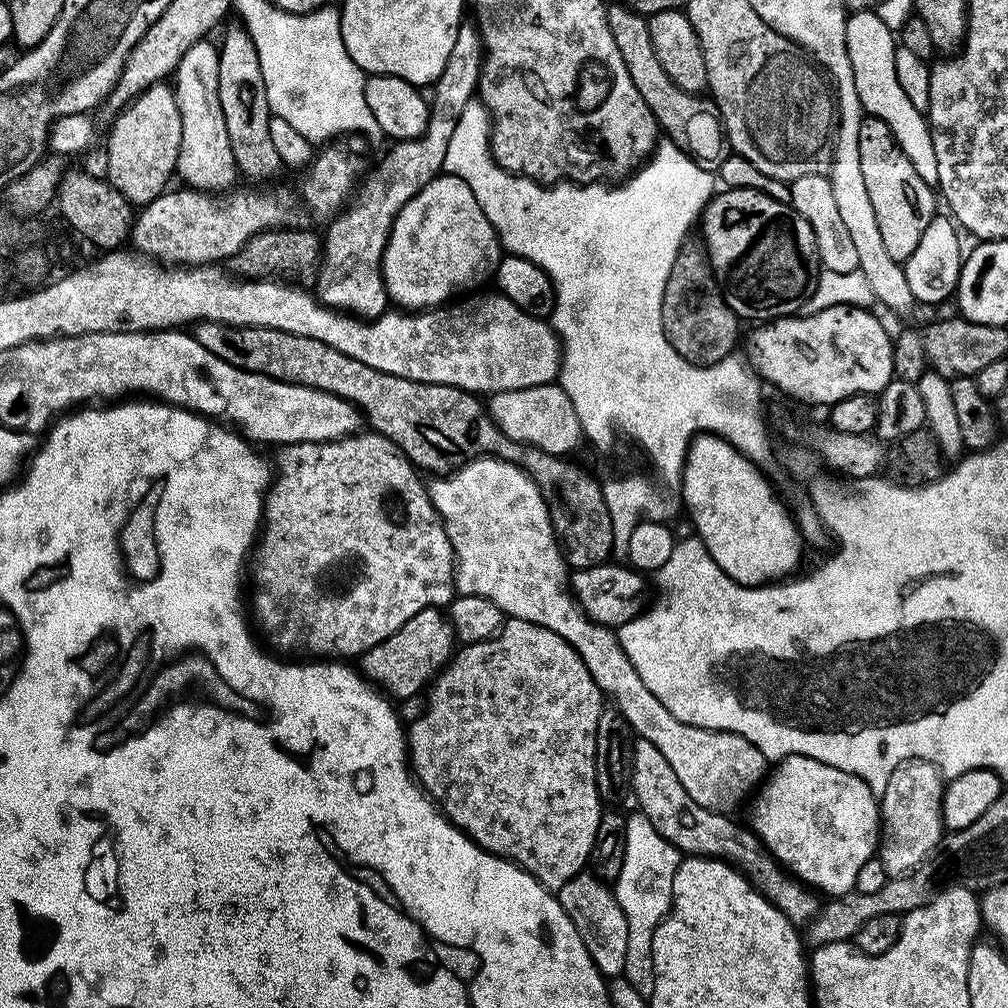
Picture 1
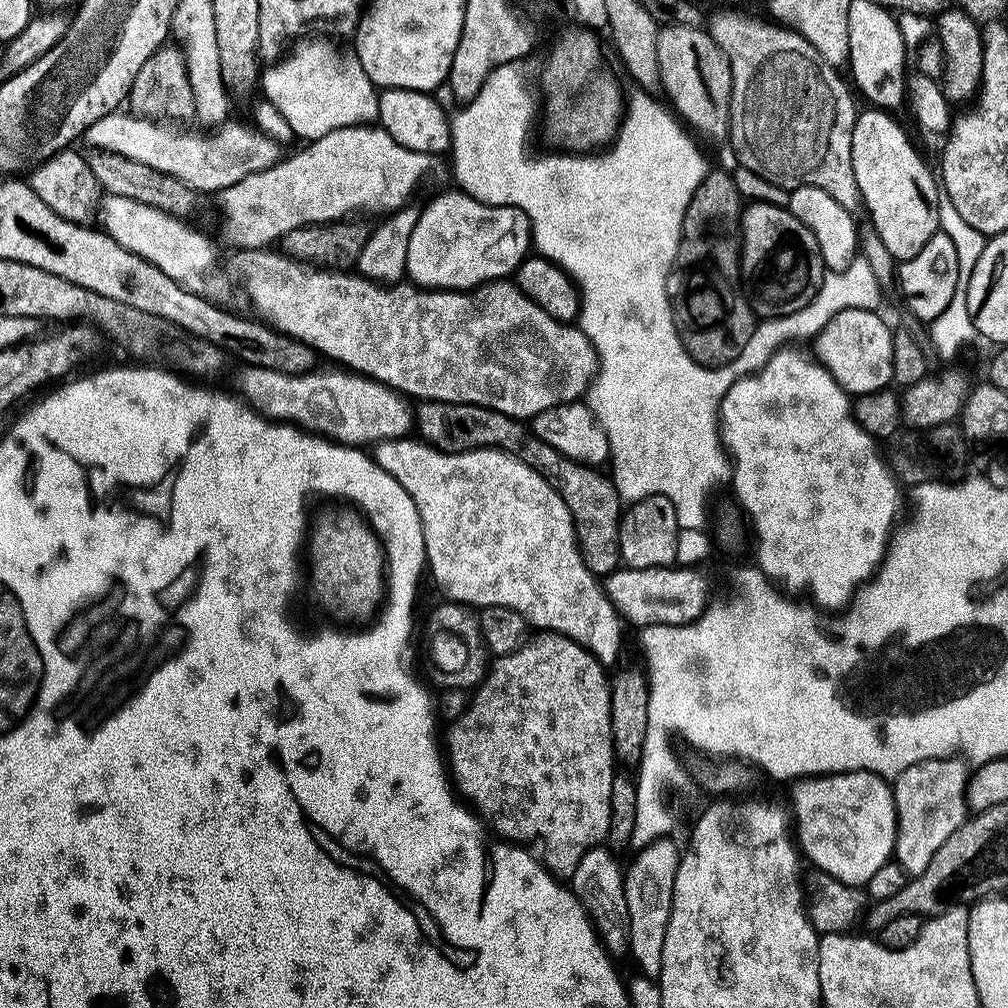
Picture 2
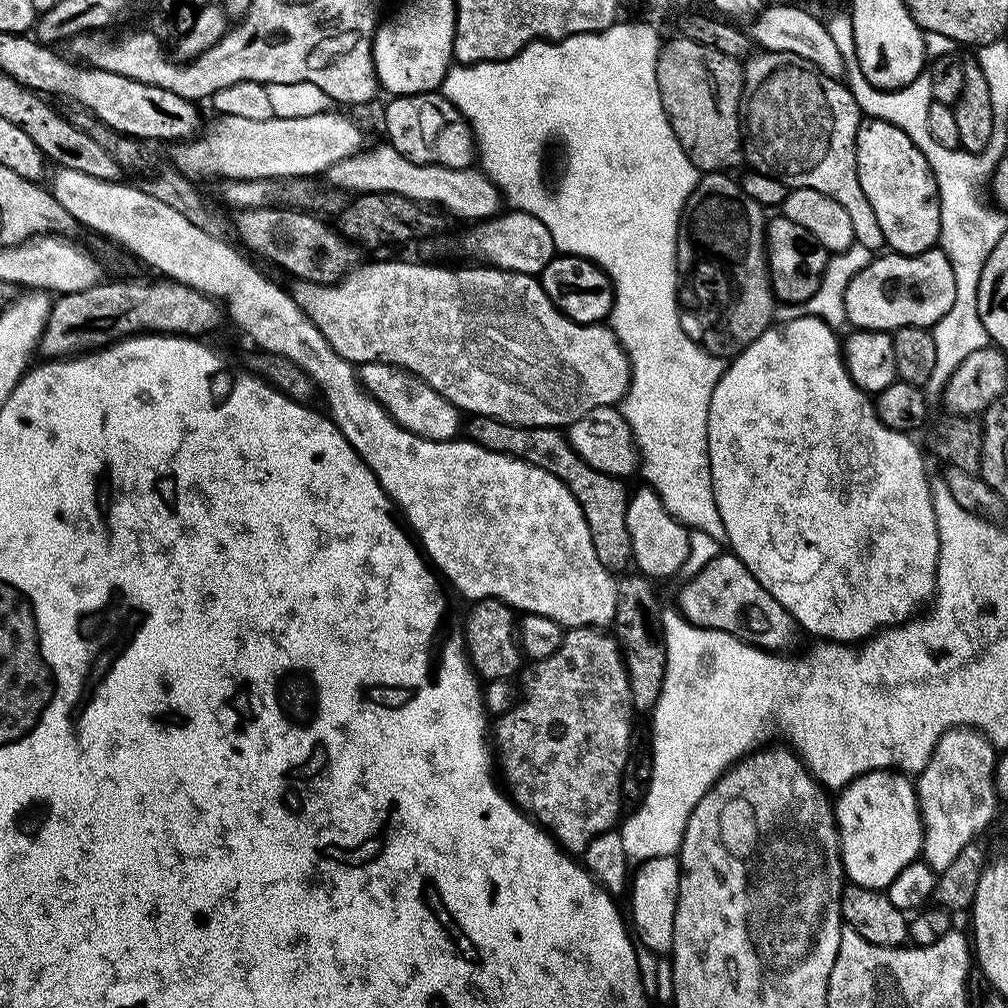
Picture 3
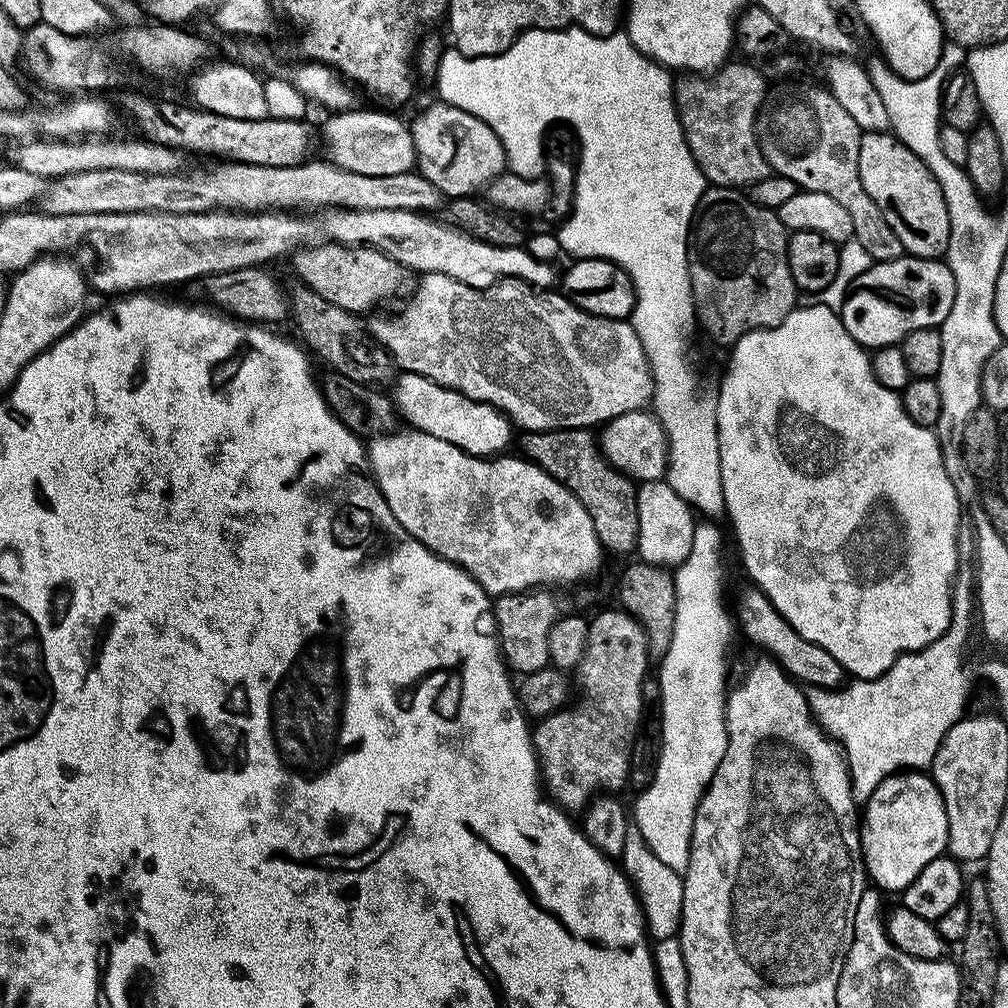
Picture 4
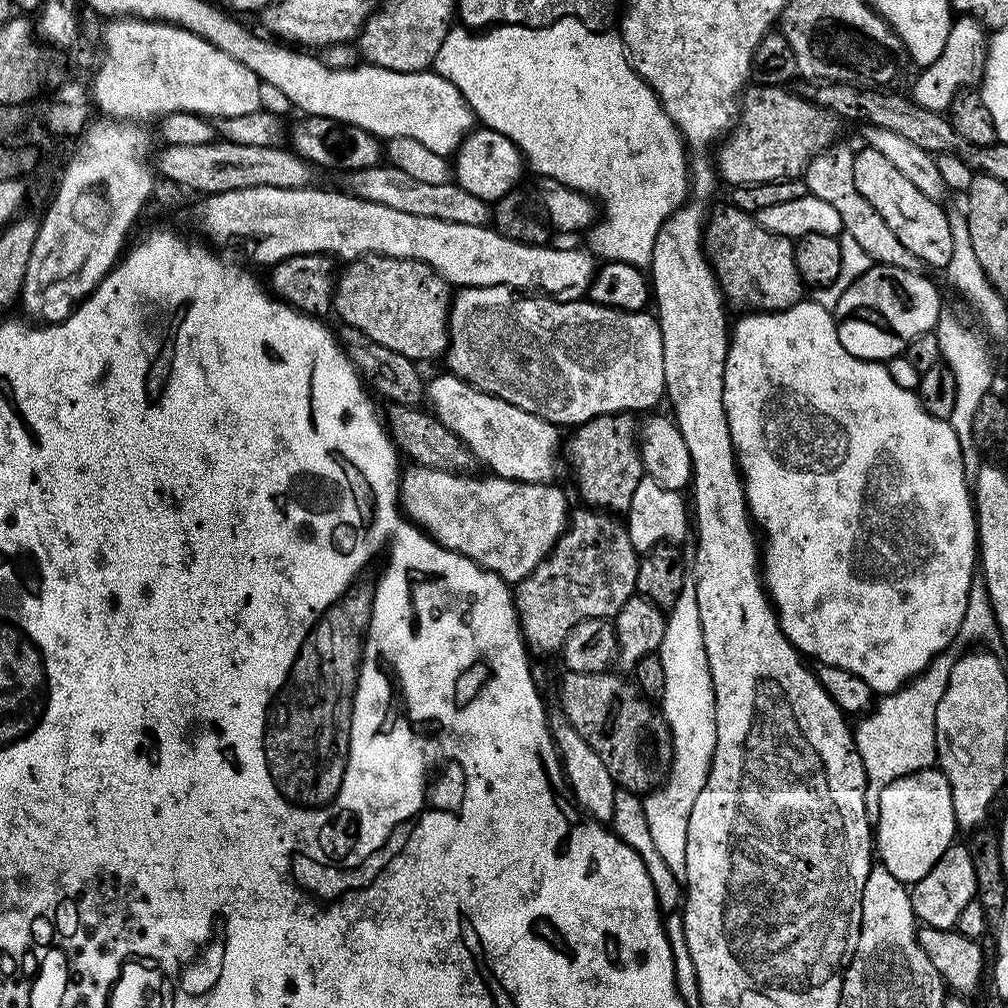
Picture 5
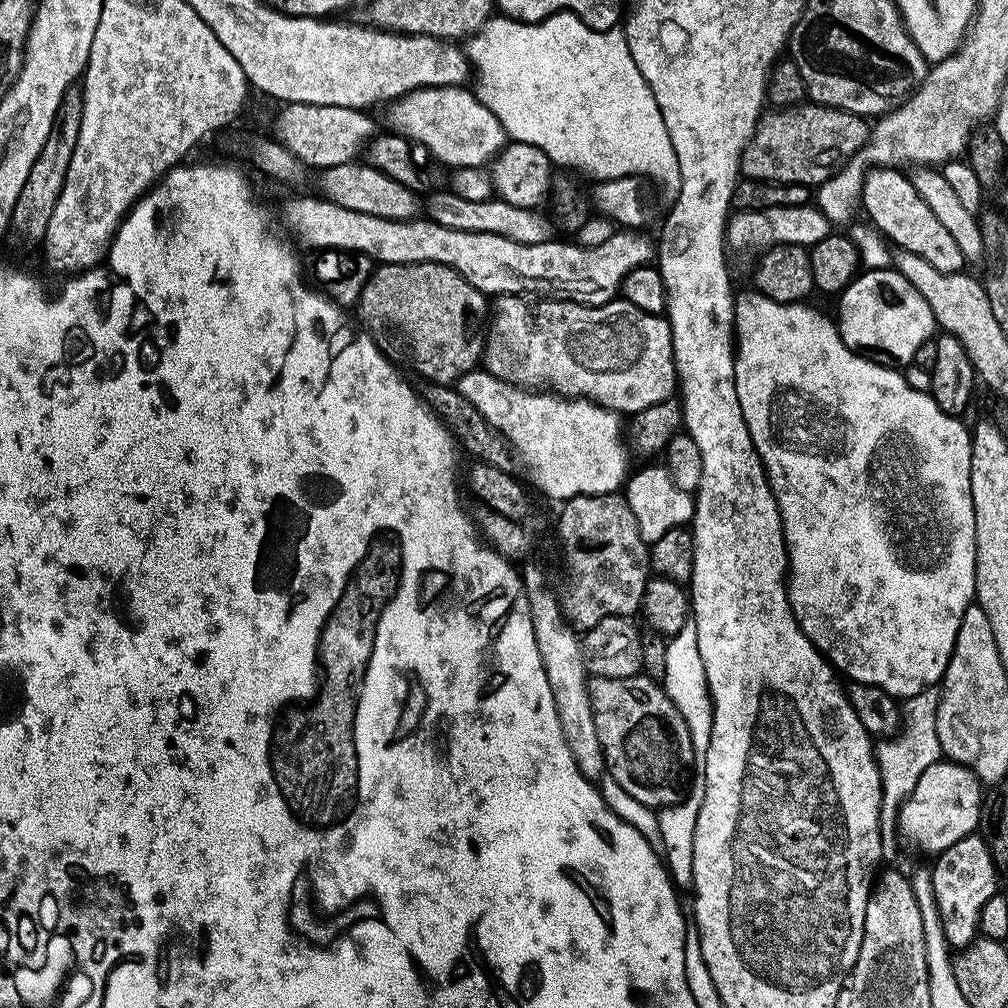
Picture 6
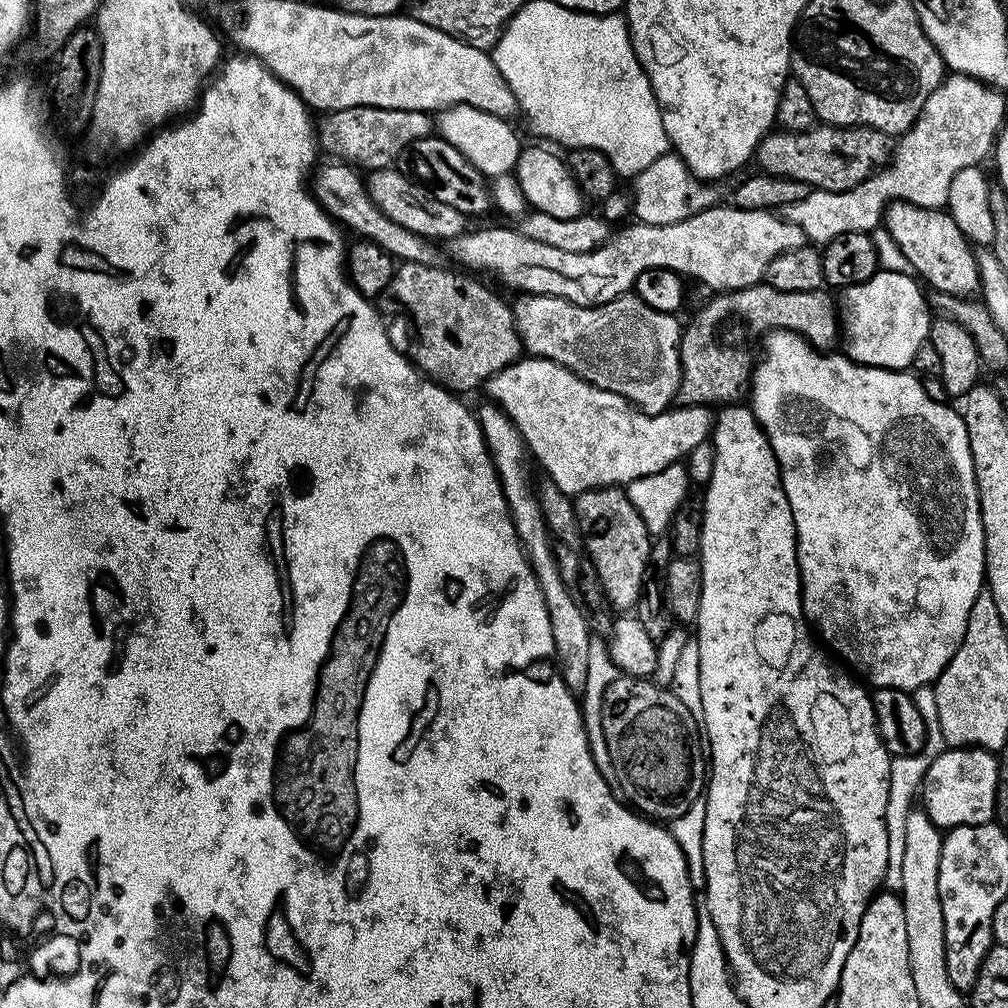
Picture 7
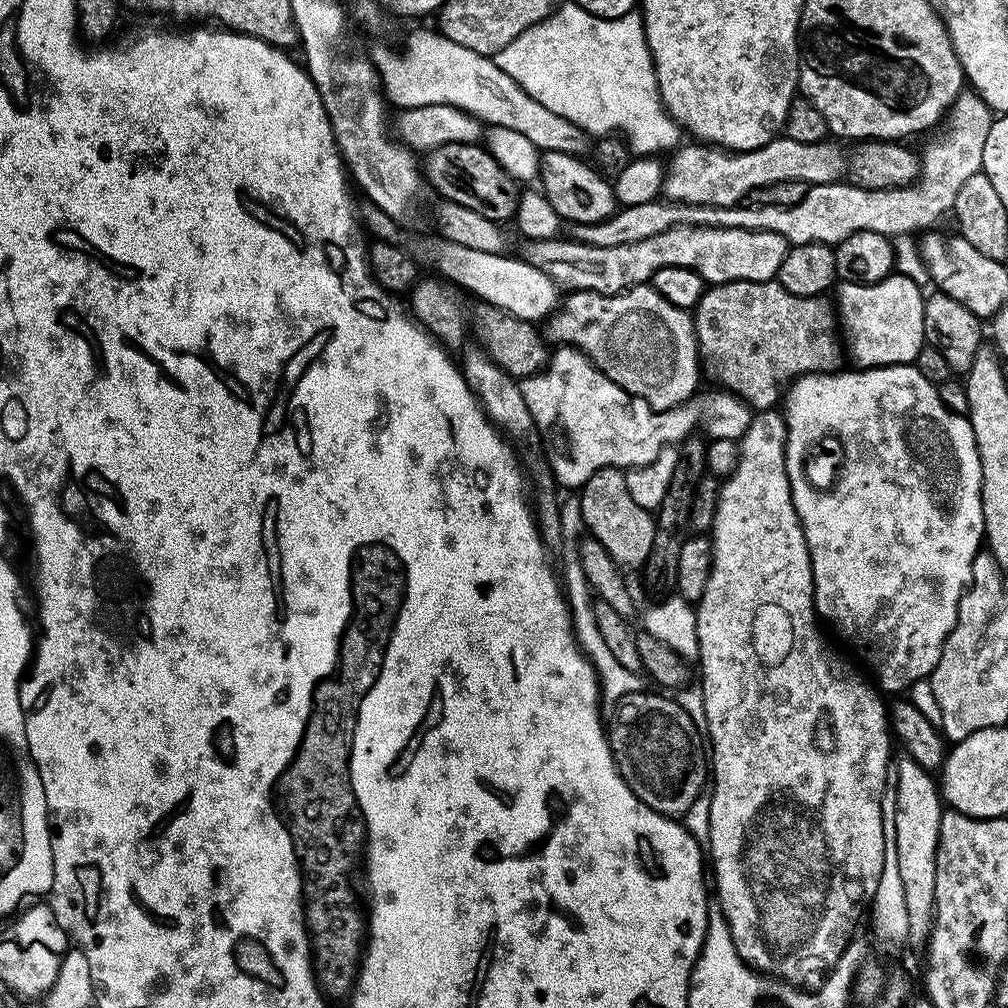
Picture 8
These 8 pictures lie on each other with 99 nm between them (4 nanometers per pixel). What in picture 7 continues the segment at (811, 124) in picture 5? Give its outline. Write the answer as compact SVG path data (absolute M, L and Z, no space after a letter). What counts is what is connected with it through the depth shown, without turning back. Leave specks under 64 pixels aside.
M821 123L808 132L785 132L773 130L756 147L755 163L760 163L769 176L783 176L785 180L794 180L798 184L811 186L822 192L845 192L867 180L873 172L889 163L894 151L894 140L882 130L873 128L841 128Z

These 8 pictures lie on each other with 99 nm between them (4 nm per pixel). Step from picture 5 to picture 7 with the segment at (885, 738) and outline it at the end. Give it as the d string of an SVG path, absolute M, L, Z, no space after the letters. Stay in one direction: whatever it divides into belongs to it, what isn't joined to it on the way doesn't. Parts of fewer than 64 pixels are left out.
M931 687L918 688L914 693L916 705L926 722L926 742L923 754L919 756L894 756L890 766L890 790L886 802L886 838L888 839L888 857L886 858L886 874L884 884L889 889L899 889L902 882L902 858L906 847L906 818L918 800L918 793L924 783L926 770L932 764L932 757L941 756L946 750L942 726L938 722L938 702L935 691Z

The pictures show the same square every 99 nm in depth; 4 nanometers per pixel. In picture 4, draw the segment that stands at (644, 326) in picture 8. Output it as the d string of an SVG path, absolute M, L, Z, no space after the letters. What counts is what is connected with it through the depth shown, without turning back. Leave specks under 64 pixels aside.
M425 272L415 281L411 289L412 301L397 316L380 316L370 324L371 336L385 348L394 361L397 369L414 374L422 374L438 386L460 392L466 398L489 404L503 412L517 429L524 432L549 432L555 428L586 428L603 425L627 412L641 411L652 399L652 371L646 358L646 350L642 350L642 342L628 320L602 318L582 310L569 302L568 297L556 290L537 290L525 280L499 280L485 288L466 286L466 282L458 282L458 278L450 278L446 274Z

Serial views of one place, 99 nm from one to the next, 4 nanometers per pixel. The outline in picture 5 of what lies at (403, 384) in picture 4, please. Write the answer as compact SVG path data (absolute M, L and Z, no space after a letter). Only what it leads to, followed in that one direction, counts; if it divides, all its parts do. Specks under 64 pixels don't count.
M451 374L443 375L427 381L426 400L428 404L432 403L430 412L474 453L481 465L488 464L487 471L491 475L507 480L526 480L532 484L542 484L553 479L552 475L556 472L556 452L558 456L558 449L562 444L561 429L557 425L546 422L526 410L518 410L518 406L510 406L510 402L502 402L502 398L478 390L462 378Z

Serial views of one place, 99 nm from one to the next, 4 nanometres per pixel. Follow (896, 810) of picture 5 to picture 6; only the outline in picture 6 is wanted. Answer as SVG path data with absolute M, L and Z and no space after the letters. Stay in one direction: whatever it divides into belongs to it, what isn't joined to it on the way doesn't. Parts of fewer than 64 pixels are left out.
M941 758L922 773L922 778L918 778L918 786L914 786L900 807L899 835L903 843L905 840L910 847L920 852L945 852L954 846L954 842L973 835L979 829L981 803L982 785L977 776L966 766Z

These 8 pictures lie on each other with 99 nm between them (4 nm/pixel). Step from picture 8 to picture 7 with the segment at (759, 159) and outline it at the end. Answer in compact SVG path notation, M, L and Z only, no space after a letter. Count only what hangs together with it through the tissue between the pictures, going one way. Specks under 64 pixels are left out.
M671 150L637 173L631 184L630 208L634 216L636 212L635 219L641 224L666 226L682 222L717 203L716 192L712 189L715 187L697 180L684 159Z

